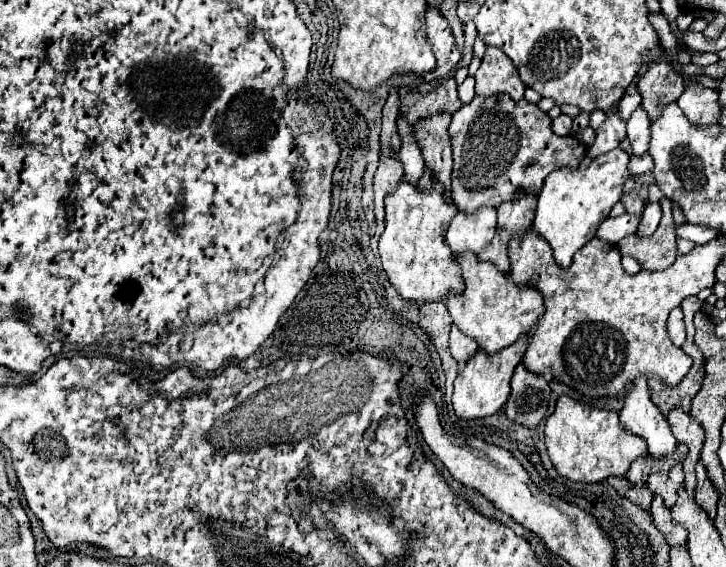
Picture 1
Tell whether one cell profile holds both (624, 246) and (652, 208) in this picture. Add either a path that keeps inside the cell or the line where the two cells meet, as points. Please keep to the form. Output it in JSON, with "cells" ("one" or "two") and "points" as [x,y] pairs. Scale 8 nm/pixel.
{"cells":"two","points":[[636,234],[638,234],[638,236],[642,238],[654,235],[654,232],[657,230],[657,227],[659,226],[662,217],[662,207],[659,202]]}

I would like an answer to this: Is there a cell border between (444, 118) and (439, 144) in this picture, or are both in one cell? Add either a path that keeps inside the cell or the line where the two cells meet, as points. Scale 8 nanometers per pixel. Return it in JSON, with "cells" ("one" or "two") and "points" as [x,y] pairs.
{"cells":"one","points":[[439,131]]}

